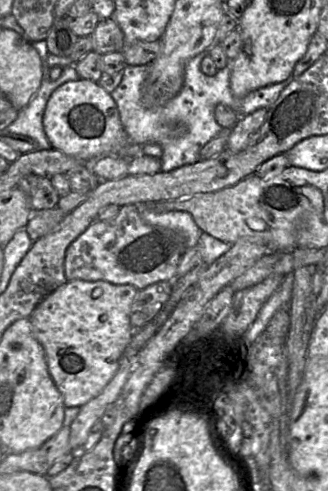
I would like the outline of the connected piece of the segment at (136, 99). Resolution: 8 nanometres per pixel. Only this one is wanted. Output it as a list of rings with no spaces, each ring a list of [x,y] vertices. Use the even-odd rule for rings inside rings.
[[[209,49],[200,52],[186,63],[185,79],[182,89],[177,97],[172,98],[162,106],[155,108],[146,108],[143,106],[142,87],[149,73],[149,64],[140,66],[126,65],[123,69],[121,82],[115,90],[110,93],[117,105],[122,125],[130,139],[141,146],[146,143],[157,143],[162,147],[163,153],[160,157],[162,172],[172,171],[201,160],[200,150],[202,147],[222,131],[222,127],[215,119],[215,108],[218,104],[228,105],[238,114],[238,117],[250,114],[260,108],[268,109],[278,99],[282,90],[294,79],[290,77],[285,81],[256,89],[246,96],[238,98],[232,93],[230,88],[230,60],[228,59],[226,67],[218,70],[215,75],[208,76],[201,70],[201,62],[207,55],[210,55]]]

